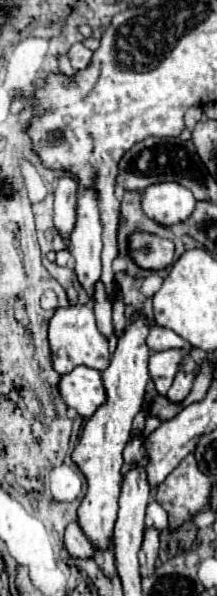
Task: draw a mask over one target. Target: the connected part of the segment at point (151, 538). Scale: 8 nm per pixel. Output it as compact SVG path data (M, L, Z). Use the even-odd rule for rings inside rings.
M146 528L144 532L144 550L146 550L146 568L147 576L152 576L152 570L158 562L158 548L160 548L160 532L156 528Z

